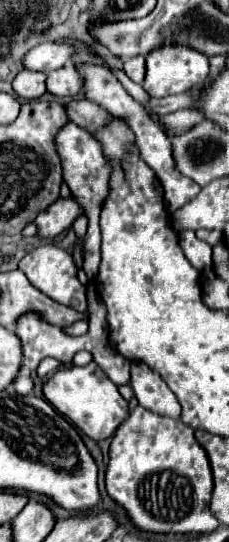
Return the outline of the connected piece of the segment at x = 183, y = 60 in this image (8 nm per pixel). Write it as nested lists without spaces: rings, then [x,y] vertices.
[[[163,47],[163,49],[155,49],[153,53],[147,55],[147,75],[143,81],[143,89],[151,95],[151,97],[169,97],[169,95],[179,95],[185,93],[189,89],[193,89],[195,85],[199,85],[199,81],[205,81],[209,77],[209,59],[203,53],[195,53],[193,49],[187,47]]]

